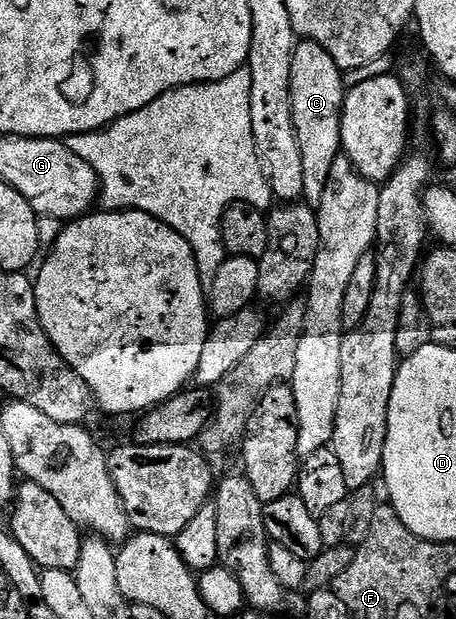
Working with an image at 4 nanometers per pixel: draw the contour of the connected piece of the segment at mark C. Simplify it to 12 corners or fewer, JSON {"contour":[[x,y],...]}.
{"contour":[[299,39],[292,122],[305,203],[324,198],[342,152],[348,88],[332,54]]}

